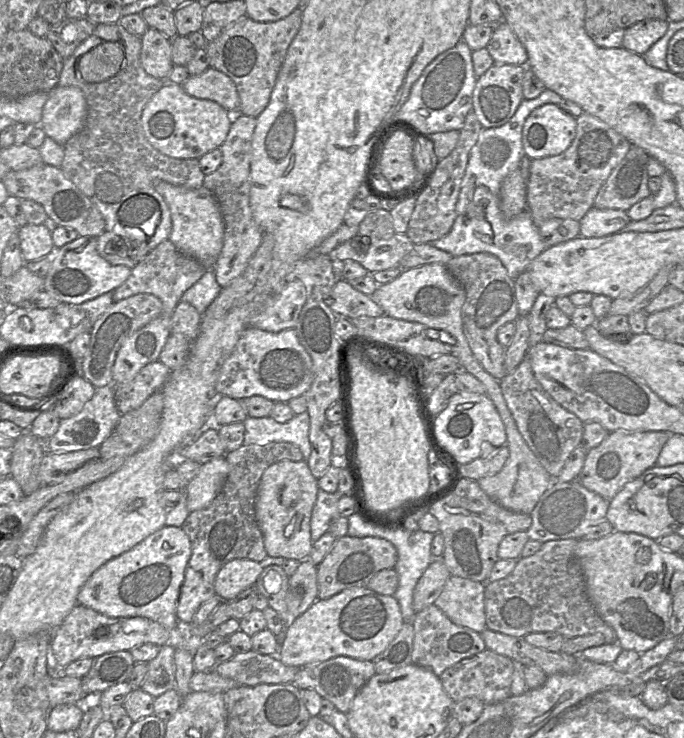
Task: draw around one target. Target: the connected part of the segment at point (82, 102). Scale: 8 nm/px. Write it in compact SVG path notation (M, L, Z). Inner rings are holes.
M56 86L48 93L41 126L46 135L64 146L79 132L87 117L87 102L81 89Z

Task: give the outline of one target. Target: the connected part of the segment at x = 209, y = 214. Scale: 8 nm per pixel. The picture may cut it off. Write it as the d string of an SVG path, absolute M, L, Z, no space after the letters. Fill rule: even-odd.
M159 181L156 190L170 208L172 231L169 240L180 252L196 259L207 270L213 270L224 239L224 221L213 193L203 186L199 189L188 189L165 181Z

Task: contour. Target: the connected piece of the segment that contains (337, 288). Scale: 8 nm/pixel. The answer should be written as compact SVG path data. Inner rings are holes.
M345 279L338 280L331 290L326 304L338 317L354 319L361 316L380 317L384 310L372 297L356 290Z

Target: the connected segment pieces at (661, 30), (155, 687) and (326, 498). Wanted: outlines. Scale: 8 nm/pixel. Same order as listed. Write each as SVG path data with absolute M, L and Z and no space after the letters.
M643 20L625 30L622 48L644 55L668 30L667 20Z
M163 645L158 655L148 664L148 671L140 689L154 698L175 688L175 648Z
M319 489L310 521L311 539L313 542L326 533L331 523L340 516L338 511L340 497L338 492L327 493Z

